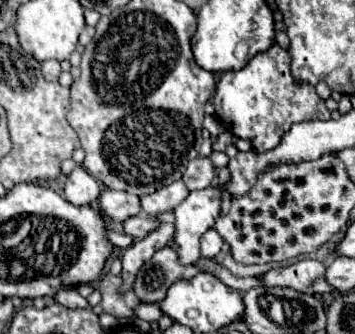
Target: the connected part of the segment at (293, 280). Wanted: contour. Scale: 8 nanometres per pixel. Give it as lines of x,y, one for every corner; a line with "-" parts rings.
302,259
288,267
274,267
258,275
258,279
262,281
264,287
290,287
310,295
334,293
334,289
324,279
324,271
326,267
320,261

